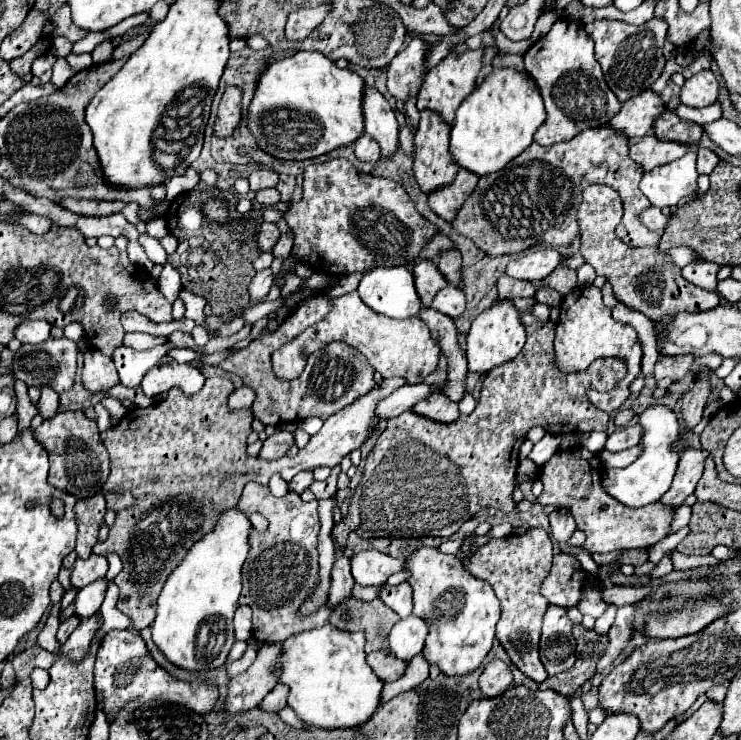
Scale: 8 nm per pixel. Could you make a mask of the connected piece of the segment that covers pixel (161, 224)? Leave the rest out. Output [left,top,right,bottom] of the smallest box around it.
[146,218,168,238]

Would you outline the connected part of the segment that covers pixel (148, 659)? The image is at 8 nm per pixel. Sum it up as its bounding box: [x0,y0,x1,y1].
[94,630,220,720]

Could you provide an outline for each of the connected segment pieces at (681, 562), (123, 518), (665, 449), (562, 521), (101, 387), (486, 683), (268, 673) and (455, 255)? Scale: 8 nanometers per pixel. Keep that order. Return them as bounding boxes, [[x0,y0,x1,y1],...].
[[666,550,720,570],[94,376,406,630],[602,404,680,508],[549,510,576,544],[82,350,120,392],[480,658,512,698],[226,642,282,714],[438,250,462,288]]

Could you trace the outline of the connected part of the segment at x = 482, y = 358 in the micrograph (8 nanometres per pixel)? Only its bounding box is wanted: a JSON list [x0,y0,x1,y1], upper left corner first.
[466,300,526,374]

